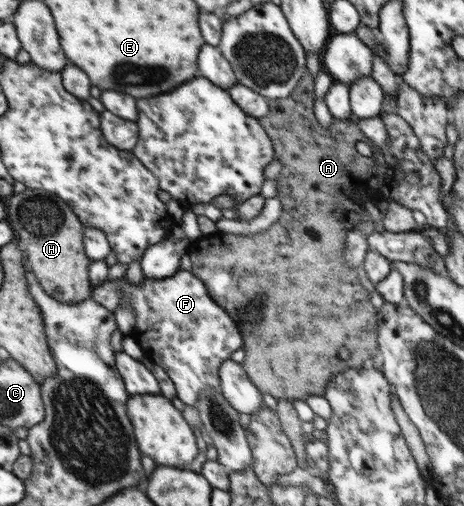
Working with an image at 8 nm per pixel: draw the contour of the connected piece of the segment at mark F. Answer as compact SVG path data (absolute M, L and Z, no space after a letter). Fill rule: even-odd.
M178 269L171 277L160 278L160 280L145 277L143 283L139 285L133 285L124 275L112 281L106 280L100 286L94 286L90 298L112 312L120 303L126 303L126 301L132 303L134 315L136 315L136 326L130 335L143 347L143 358L148 358L148 361L160 366L172 380L177 391L177 398L183 403L194 406L198 395L206 388L214 394L222 393L219 390L220 365L229 360L234 351L243 348L244 338L239 325L224 308L220 308L212 300L207 286L191 271Z

